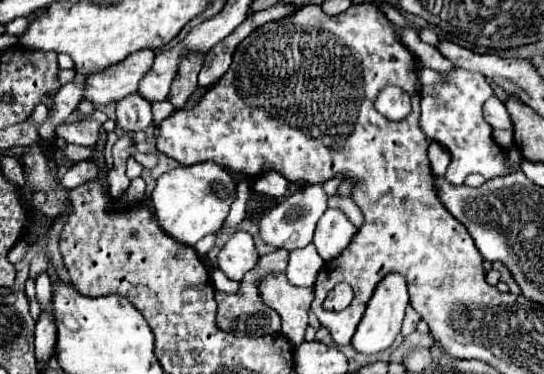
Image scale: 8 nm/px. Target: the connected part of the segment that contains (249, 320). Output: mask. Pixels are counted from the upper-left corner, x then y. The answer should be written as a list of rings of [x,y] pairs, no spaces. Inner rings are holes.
[[[277,249],[272,253],[261,257],[256,267],[244,275],[240,281],[240,289],[232,295],[228,293],[216,293],[216,303],[218,303],[218,315],[216,323],[222,331],[226,333],[236,333],[238,337],[262,337],[262,335],[278,335],[280,333],[280,319],[276,311],[270,311],[260,299],[259,285],[264,275],[268,273],[284,272],[288,265],[288,251]]]

